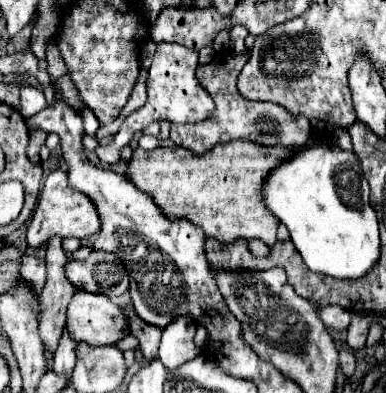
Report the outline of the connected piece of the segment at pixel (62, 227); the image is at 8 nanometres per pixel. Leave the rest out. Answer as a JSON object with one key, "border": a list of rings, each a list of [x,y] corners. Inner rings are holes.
{"border":[[[56,169],[46,177],[46,185],[40,193],[38,207],[34,209],[34,219],[28,223],[28,247],[38,249],[48,243],[50,237],[76,237],[76,239],[86,239],[99,233],[100,221],[98,213],[94,209],[94,203],[86,199],[86,195],[74,191],[68,187],[68,177],[64,171]]]}

